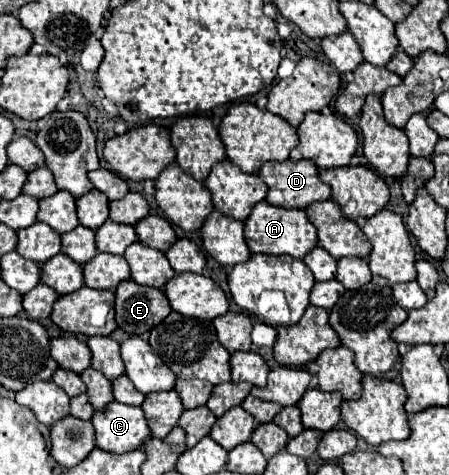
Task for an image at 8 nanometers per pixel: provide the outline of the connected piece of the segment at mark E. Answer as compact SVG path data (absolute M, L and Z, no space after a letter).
M123 281L115 289L115 297L115 321L129 335L151 331L171 313L165 293L155 287Z

